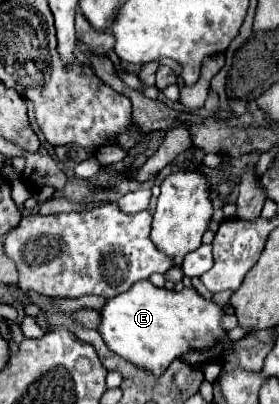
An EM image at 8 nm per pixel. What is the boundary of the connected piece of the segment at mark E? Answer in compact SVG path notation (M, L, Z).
M148 279L136 281L126 293L108 299L98 313L98 333L108 349L156 377L182 353L206 351L226 337L226 331L220 327L224 315L220 305L204 299L196 289L184 287L182 291L168 291L164 287L154 287Z

